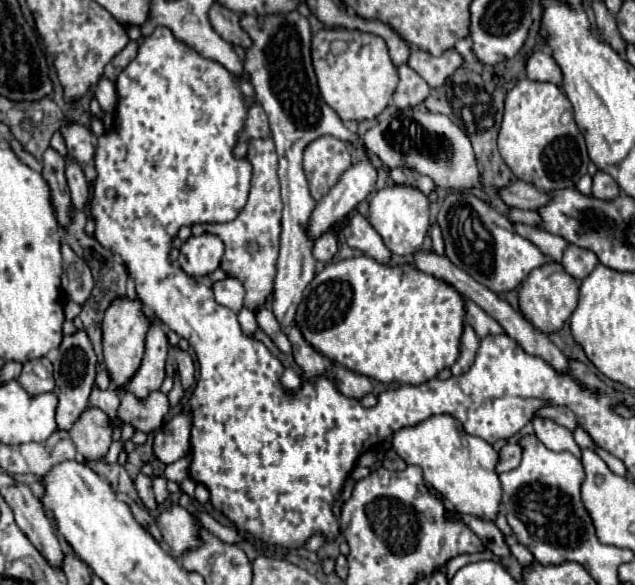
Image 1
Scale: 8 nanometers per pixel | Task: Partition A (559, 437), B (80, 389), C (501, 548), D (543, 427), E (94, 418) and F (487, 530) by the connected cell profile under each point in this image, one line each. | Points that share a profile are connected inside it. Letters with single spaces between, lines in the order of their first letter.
A D
B
C F
E

